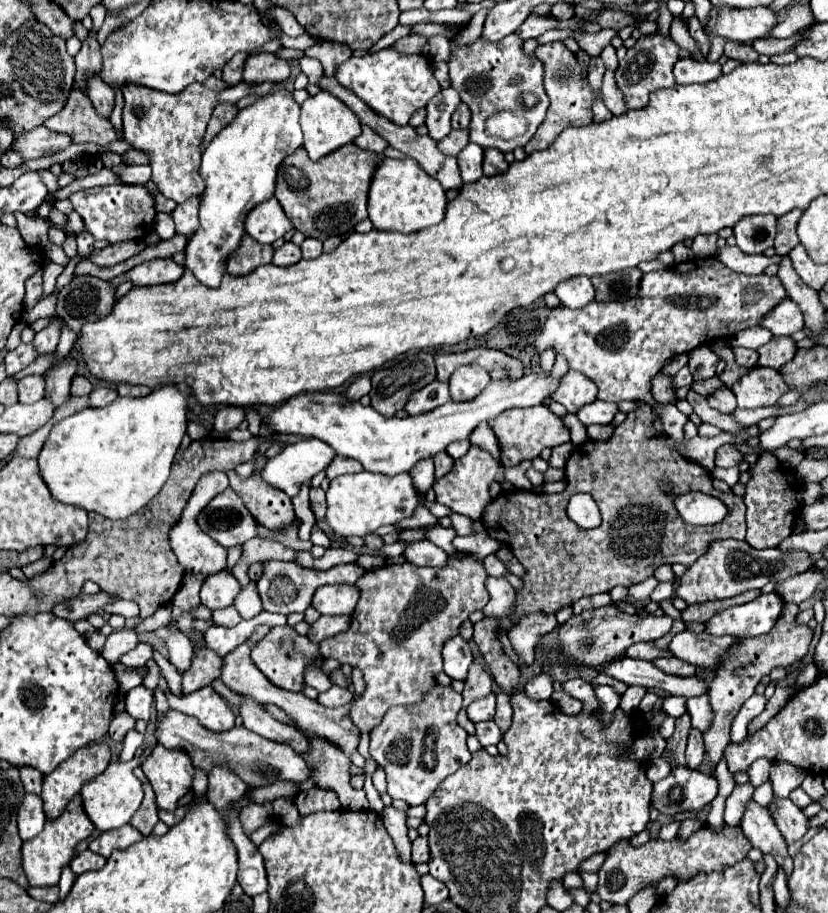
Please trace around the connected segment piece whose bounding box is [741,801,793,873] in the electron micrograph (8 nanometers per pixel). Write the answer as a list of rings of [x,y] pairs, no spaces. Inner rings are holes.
[[[751,801],[751,805],[745,807],[741,829],[753,847],[761,849],[763,853],[771,853],[777,859],[777,863],[785,867],[787,873],[791,873],[793,859],[787,855],[787,843],[779,833],[777,825],[773,825],[767,807],[761,807],[759,803]]]

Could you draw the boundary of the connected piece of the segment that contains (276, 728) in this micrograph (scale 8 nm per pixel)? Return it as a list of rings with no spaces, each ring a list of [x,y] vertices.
[[[247,697],[241,705],[241,717],[243,717],[243,727],[251,729],[253,733],[257,733],[265,739],[285,743],[285,745],[293,747],[299,755],[307,755],[311,749],[311,741],[301,731],[297,731],[291,725],[279,723],[275,717],[265,713],[259,703],[249,701]]]

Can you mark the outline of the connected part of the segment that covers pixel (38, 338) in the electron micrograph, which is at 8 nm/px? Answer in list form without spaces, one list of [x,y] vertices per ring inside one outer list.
[[[53,315],[49,319],[51,319],[51,323],[43,331],[39,331],[33,339],[33,345],[35,345],[35,349],[39,349],[41,355],[43,353],[53,353],[57,343],[59,343],[59,337],[61,337],[61,327],[63,327],[61,319],[57,315]]]

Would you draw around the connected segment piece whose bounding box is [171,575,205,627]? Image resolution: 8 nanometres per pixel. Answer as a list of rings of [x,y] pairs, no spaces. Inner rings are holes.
[[[187,575],[179,587],[179,591],[173,597],[173,619],[171,619],[171,627],[175,625],[175,617],[179,617],[179,613],[183,611],[191,611],[191,605],[199,605],[199,589],[203,585],[205,577],[193,577]]]

